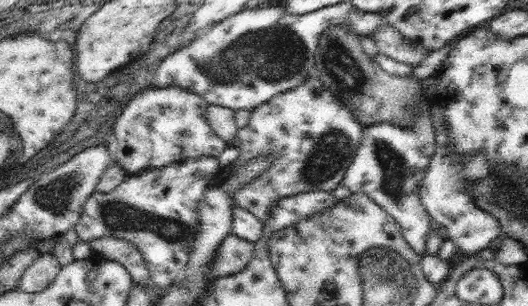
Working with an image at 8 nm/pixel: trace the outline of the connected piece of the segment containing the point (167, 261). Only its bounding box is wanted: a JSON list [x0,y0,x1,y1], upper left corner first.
[75,157,220,288]

